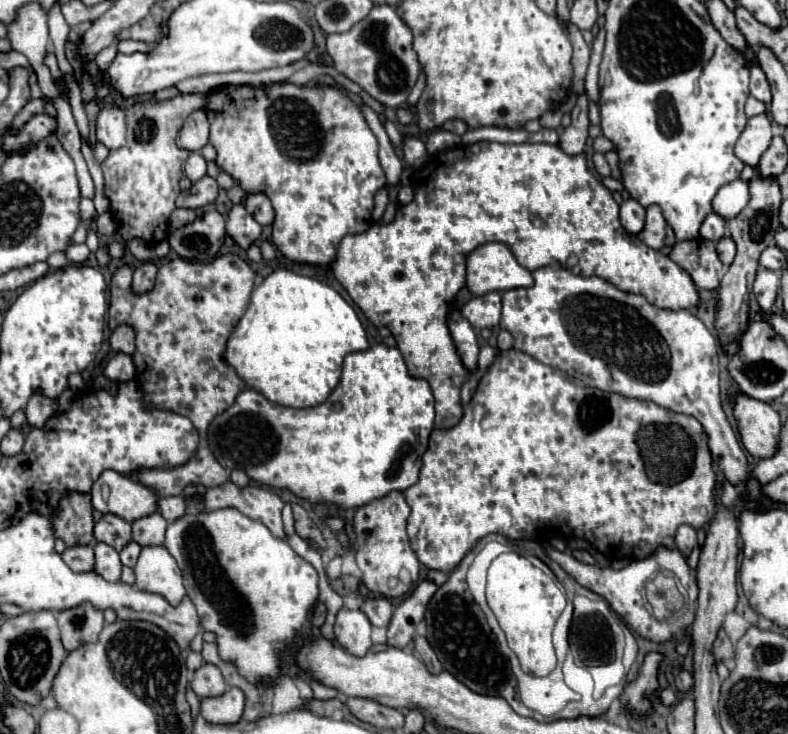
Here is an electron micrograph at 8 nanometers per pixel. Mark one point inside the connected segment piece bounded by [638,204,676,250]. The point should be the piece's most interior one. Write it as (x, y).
(656, 233)

